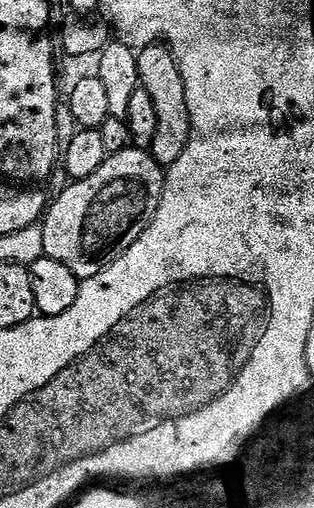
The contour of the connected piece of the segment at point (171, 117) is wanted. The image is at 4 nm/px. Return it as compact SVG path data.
M163 42L152 43L136 51L140 86L150 93L150 105L154 109L156 128L150 154L163 168L168 168L178 159L182 149L188 144L188 110L186 109L186 89L182 85L182 73L178 73L178 61L172 56L171 47Z

